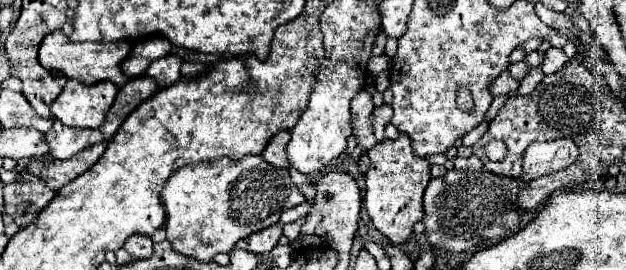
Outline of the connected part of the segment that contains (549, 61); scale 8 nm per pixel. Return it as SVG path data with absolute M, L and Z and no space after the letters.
M550 48L550 50L544 52L544 60L542 60L542 64L540 64L538 68L540 68L544 74L552 74L552 72L560 70L566 62L568 62L568 58L566 58L564 50L560 50L560 48Z

